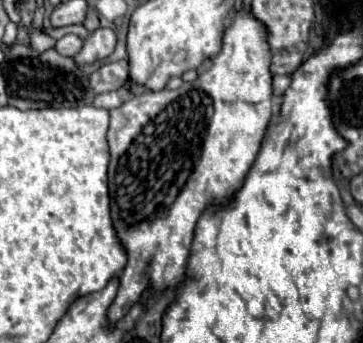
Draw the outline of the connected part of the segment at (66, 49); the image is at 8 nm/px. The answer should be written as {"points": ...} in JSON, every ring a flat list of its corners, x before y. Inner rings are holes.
{"points":[[65,35,63,39,57,41,55,49,57,49,61,55,73,57,73,55,77,55,77,53,81,51,81,45,83,45,83,39,81,39,79,35]]}

